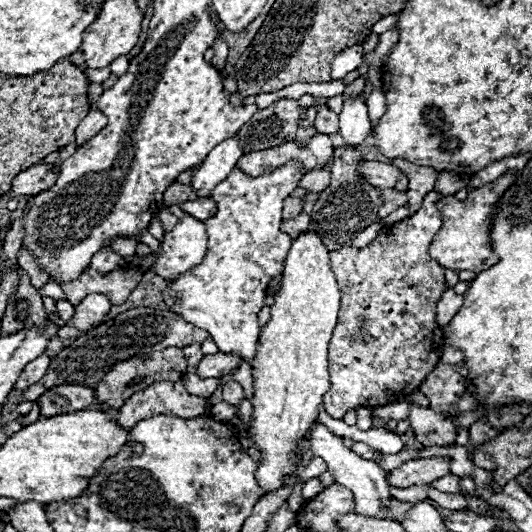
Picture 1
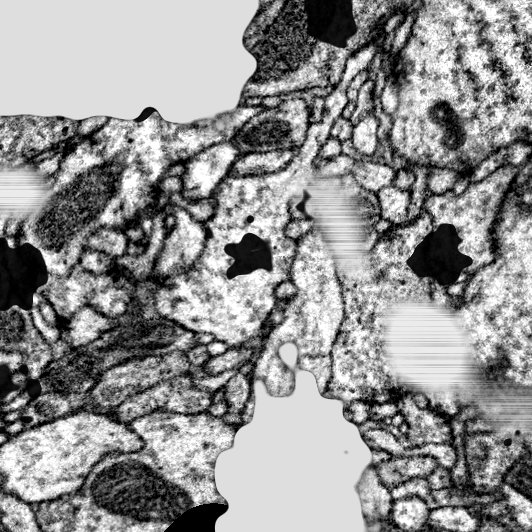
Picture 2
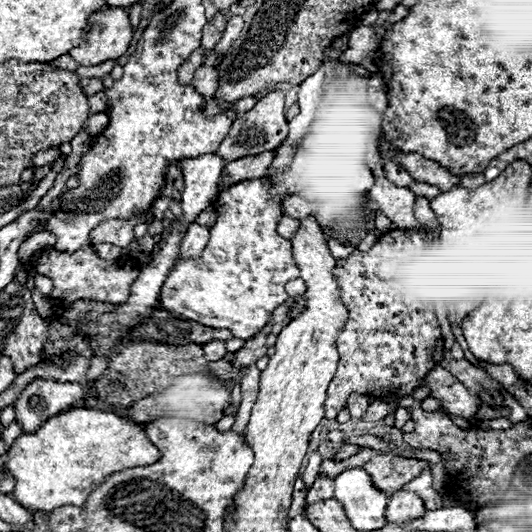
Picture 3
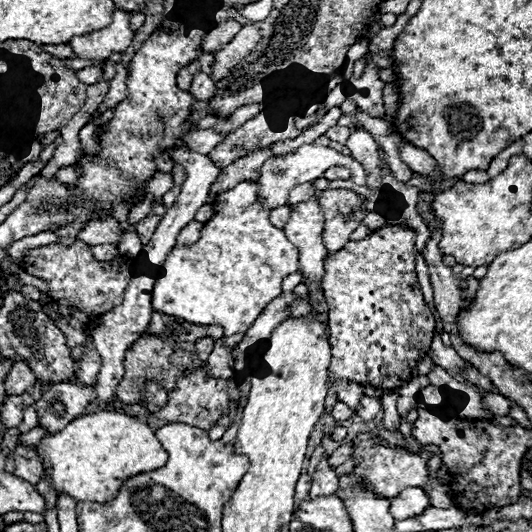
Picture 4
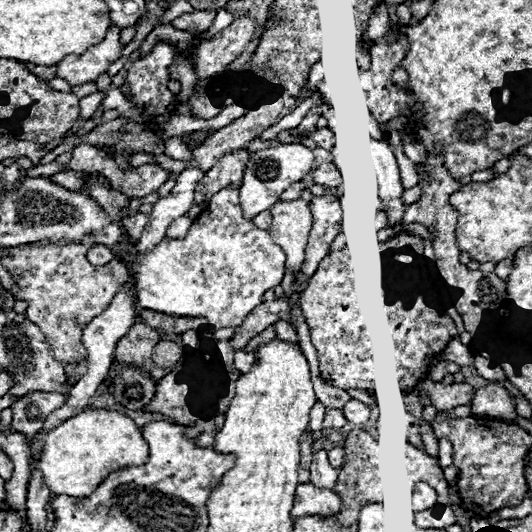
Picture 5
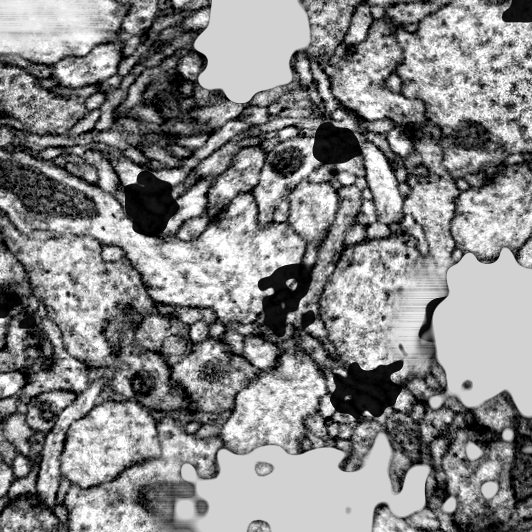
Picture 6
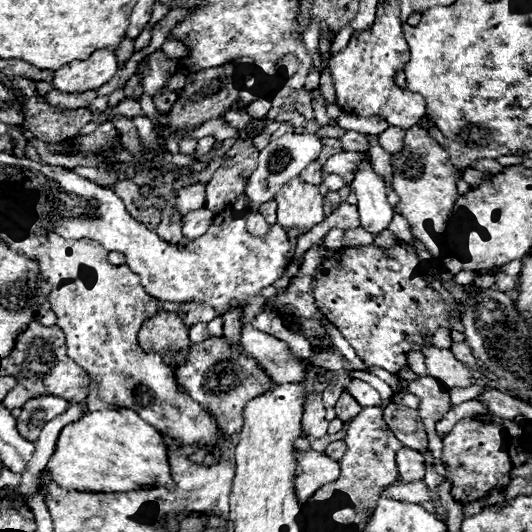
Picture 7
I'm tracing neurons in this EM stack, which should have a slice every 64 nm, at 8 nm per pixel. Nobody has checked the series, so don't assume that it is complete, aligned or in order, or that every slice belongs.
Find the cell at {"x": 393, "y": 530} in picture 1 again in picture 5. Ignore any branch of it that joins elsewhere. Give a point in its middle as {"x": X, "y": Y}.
{"x": 324, "y": 504}

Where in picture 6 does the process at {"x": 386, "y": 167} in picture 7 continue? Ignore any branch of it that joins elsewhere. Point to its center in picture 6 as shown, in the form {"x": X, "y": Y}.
{"x": 379, "y": 139}

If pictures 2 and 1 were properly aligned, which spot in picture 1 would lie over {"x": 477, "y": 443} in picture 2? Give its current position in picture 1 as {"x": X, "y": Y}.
{"x": 485, "y": 444}

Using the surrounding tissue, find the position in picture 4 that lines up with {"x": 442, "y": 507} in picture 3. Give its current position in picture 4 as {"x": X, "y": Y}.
{"x": 451, "y": 507}

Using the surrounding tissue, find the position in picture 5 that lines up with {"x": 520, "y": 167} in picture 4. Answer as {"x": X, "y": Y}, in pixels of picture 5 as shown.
{"x": 523, "y": 169}

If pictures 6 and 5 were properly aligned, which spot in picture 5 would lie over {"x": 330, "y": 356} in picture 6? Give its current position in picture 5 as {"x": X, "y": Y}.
{"x": 315, "y": 355}

